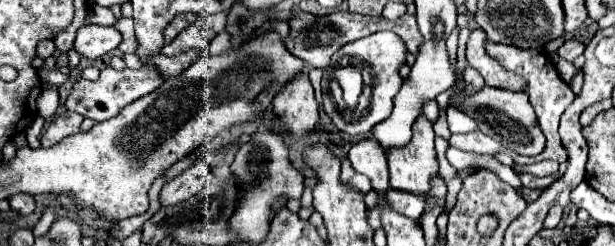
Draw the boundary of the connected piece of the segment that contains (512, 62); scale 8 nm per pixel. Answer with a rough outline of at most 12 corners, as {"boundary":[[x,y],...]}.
{"boundary":[[486,42],[502,68],[526,78],[546,148],[515,163],[566,162],[558,122],[574,100],[540,48]]}

